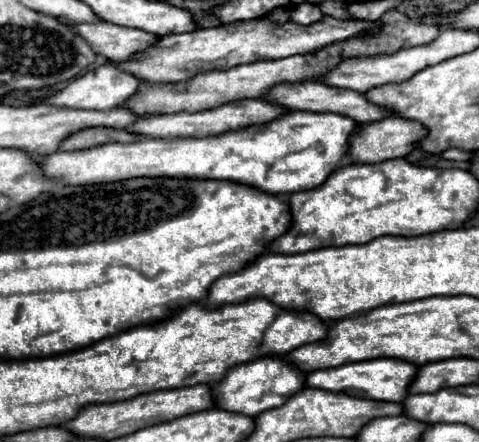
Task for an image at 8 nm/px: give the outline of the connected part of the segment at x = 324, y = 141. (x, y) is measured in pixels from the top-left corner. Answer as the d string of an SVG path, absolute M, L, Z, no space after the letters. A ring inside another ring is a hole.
M288 111L278 119L228 131L202 139L152 139L144 137L136 143L106 143L100 147L48 155L42 169L48 177L64 185L110 183L132 177L186 177L186 179L226 179L252 185L272 195L292 195L320 187L336 167L348 163L348 139L358 123L346 115Z

